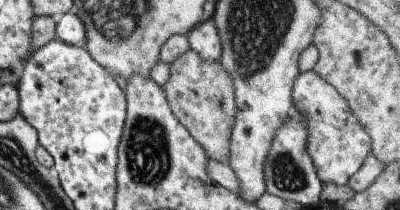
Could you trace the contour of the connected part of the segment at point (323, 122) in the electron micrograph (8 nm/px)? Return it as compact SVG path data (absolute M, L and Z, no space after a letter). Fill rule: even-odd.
M312 70L300 72L292 86L295 110L304 113L308 137L306 149L322 184L344 185L370 154L370 138L355 120L347 103Z

